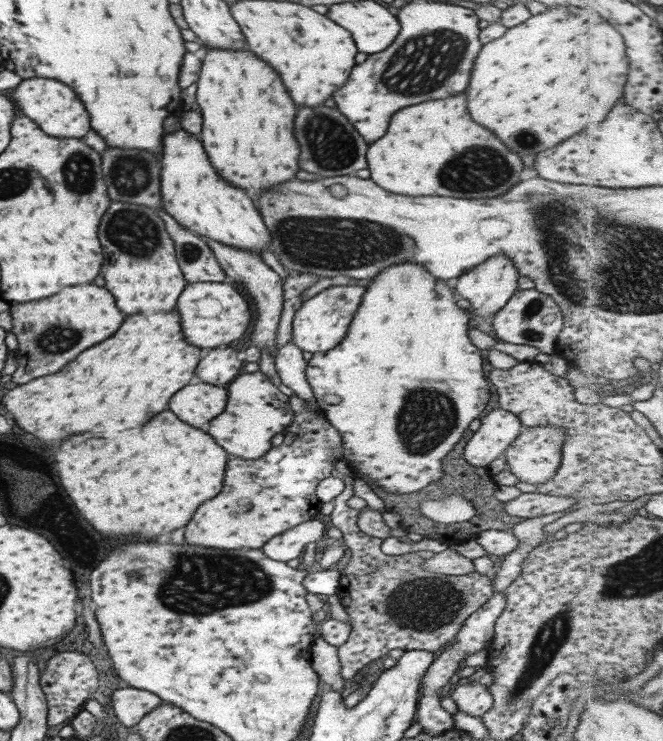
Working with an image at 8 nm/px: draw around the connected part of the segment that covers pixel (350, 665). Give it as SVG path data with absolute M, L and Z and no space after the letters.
M335 502L335 508L333 508L333 512L329 514L326 518L326 524L328 526L335 526L341 531L343 541L345 541L345 546L350 550L350 558L345 567L340 571L340 579L338 590L336 591L336 598L340 603L340 606L344 609L344 612L347 614L347 617L350 619L350 634L346 639L346 642L337 647L337 660L339 661L339 671L333 673L333 676L336 679L341 681L343 680L351 680L353 675L360 669L365 666L371 660L375 660L377 658L382 657L383 655L387 655L391 650L399 649L405 651L409 650L427 650L428 652L434 653L435 651L441 652L444 647L447 647L457 635L457 630L460 629L460 625L471 615L475 610L478 610L490 597L493 592L491 579L489 576L478 574L473 571L467 575L455 575L450 576L449 574L432 574L431 571L425 571L425 569L421 569L422 558L415 555L414 552L407 553L406 555L397 555L397 556L387 556L383 554L383 551L380 549L380 542L382 541L380 538L373 538L371 536L367 536L364 532L359 530L359 527L355 524L357 522L357 512L359 509L353 509L347 506L345 502Z

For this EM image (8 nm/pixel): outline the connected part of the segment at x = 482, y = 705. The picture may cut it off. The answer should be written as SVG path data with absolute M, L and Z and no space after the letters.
M477 682L456 685L448 694L456 704L457 711L477 718L481 717L493 702L487 687Z

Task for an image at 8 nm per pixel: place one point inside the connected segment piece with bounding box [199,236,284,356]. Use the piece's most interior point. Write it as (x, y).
(263, 286)

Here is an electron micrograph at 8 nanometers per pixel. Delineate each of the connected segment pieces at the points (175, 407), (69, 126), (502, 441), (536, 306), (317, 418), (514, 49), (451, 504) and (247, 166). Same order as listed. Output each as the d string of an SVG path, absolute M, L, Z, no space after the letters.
M197 382L183 386L169 398L169 410L185 424L204 429L208 422L225 410L227 392L225 386Z
M25 78L13 88L13 103L37 127L53 138L83 138L89 131L89 118L73 90L51 78Z
M491 410L481 418L480 426L465 442L463 460L473 467L486 468L489 462L503 456L505 448L522 430L519 419L509 410Z
M534 288L515 291L513 296L505 302L505 306L501 306L491 317L491 329L497 340L509 344L534 346L539 348L540 352L549 355L554 353L555 340L562 324L563 317L557 303Z
M295 394L289 396L288 403L293 409L293 420L282 430L282 443L267 450L265 458L257 462L245 462L239 458L227 462L221 490L215 494L215 498L209 498L209 502L203 502L185 526L185 544L203 546L203 548L221 548L221 550L260 549L269 538L283 534L285 530L301 522L313 519L319 512L321 502L315 496L315 487L321 479L334 474L332 459L342 458L341 438L339 438L339 432L325 420L319 409L317 412L309 412L305 408L305 402Z
M563 6L559 10L545 10L530 16L519 26L509 28L501 38L495 38L495 42L491 40L481 45L465 90L471 120L493 132L519 158L553 148L583 128L601 126L607 114L623 98L629 76L629 58L625 54L627 46L623 36L595 10L593 14L585 14L585 10Z
M449 496L439 502L425 500L425 502L419 502L418 508L422 515L441 524L463 522L478 514L474 506L467 500L463 500L461 496Z
M219 48L205 49L205 56L201 60L201 70L196 80L195 103L199 107L199 114L203 120L199 139L203 142L206 156L211 168L217 172L221 180L231 184L233 188L253 192L259 196L259 192L283 184L287 180L295 178L295 172L299 172L297 156L299 146L293 138L293 118L295 118L295 106L291 98L287 96L285 88L281 86L277 74L265 66L265 62L259 62L253 52L245 48L241 50L219 50Z

